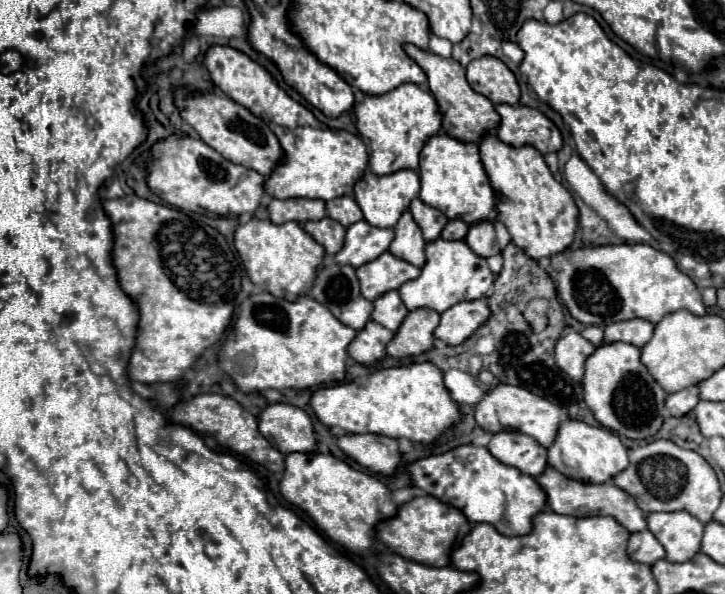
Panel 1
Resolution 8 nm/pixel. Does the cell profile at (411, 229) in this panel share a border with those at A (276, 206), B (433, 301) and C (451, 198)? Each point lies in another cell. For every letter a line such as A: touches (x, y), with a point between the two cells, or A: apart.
A: apart
B: touches (424, 254)
C: apart

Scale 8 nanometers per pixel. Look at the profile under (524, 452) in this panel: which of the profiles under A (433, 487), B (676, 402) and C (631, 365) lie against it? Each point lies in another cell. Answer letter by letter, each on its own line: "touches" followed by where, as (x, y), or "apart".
A: touches (505, 463)
B: apart
C: apart

